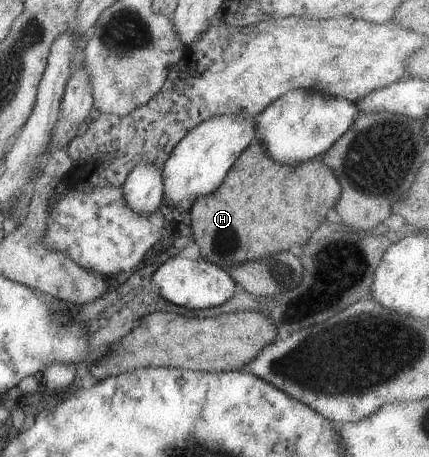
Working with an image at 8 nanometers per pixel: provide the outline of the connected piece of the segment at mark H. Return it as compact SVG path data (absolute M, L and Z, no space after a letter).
M261 143L246 147L231 164L219 187L209 195L194 199L187 208L190 215L190 233L193 241L199 246L200 256L207 262L217 264L223 271L239 265L243 259L263 259L275 255L275 251L287 251L291 243L303 243L311 231L319 227L324 220L327 209L333 208L340 196L340 185L322 161L315 158L293 166L271 163Z

